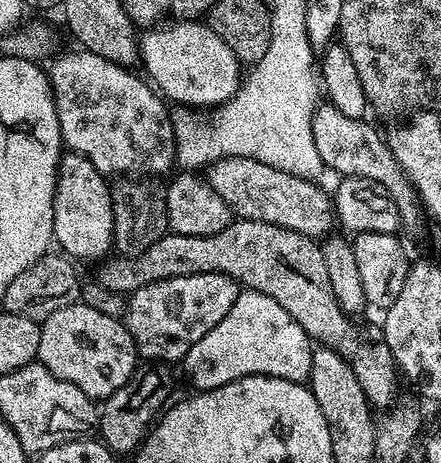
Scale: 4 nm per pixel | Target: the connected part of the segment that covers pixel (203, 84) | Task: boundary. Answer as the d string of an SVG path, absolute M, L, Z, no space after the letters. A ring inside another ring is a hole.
M177 21L172 25L174 27L169 27L166 31L150 30L148 33L142 34L139 39L143 67L149 70L148 78L155 84L156 90L166 100L174 99L177 102L175 104L184 105L189 109L196 109L195 107L213 109L228 102L243 83L243 71L241 73L243 67L237 54L204 22Z

